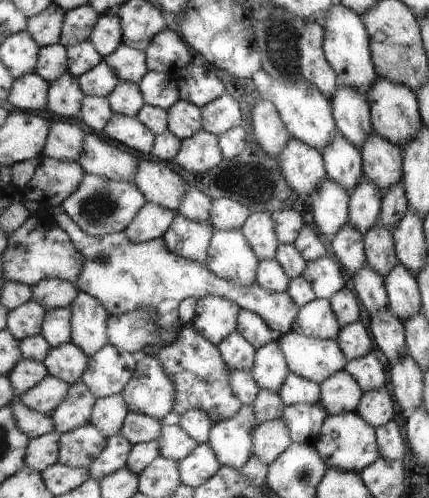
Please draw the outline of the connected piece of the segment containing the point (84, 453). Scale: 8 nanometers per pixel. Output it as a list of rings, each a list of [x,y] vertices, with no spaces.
[[[93,422],[81,429],[62,434],[60,462],[75,467],[90,469],[102,456],[110,442]]]

